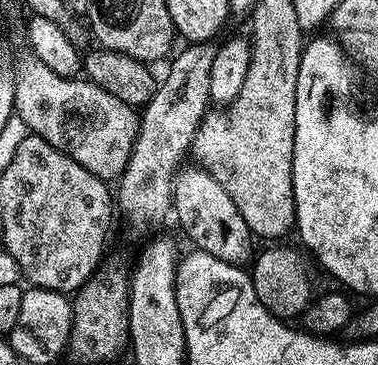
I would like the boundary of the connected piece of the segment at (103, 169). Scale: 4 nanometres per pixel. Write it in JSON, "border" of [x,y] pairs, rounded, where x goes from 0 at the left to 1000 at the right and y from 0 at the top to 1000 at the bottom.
{"border":[[[103,164],[74,167],[45,186],[42,310],[90,370],[190,427],[235,477],[286,499],[312,496],[357,397],[360,299],[228,214],[153,208]]]}

